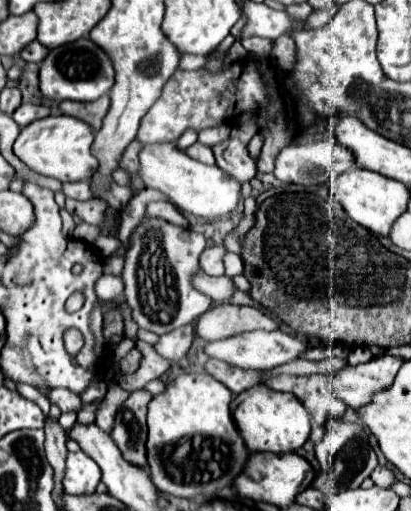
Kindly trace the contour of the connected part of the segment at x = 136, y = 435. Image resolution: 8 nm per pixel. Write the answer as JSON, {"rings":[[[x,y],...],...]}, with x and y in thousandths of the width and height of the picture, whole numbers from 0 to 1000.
{"rings":[[[333,761],[314,769],[304,789],[285,800],[280,840],[270,843],[275,863],[294,879],[299,894],[324,910],[353,910],[353,863],[358,863],[358,789],[367,769],[358,761]]]}

